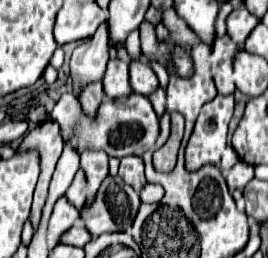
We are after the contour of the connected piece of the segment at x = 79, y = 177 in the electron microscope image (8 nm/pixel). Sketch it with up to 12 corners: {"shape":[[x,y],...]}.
{"shape":[[83,170],[75,174],[65,196],[73,206],[87,200],[87,180]]}

